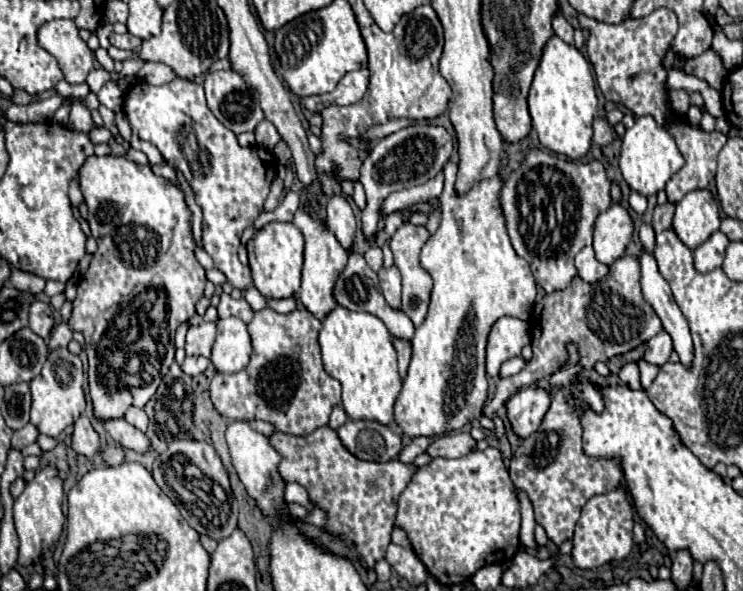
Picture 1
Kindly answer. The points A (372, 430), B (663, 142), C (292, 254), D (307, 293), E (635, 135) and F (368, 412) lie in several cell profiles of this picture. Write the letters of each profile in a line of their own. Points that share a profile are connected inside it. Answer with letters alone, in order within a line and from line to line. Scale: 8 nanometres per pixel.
A
B E
C
D
F

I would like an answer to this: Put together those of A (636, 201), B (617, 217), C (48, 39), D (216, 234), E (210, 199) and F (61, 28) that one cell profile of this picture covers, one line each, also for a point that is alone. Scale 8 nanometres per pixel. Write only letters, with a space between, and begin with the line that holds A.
A
B
C F
D E

